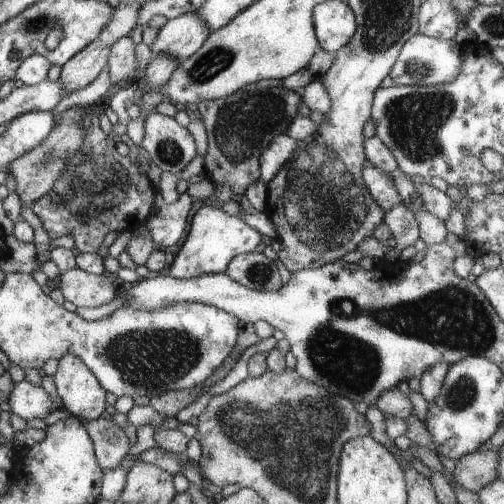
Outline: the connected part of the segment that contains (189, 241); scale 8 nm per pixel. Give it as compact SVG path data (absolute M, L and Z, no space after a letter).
M202 206L193 217L188 236L176 254L169 275L178 280L188 280L202 274L222 274L229 270L229 263L238 255L254 253L254 248L262 242L262 234L250 228L237 216L228 216L218 207Z

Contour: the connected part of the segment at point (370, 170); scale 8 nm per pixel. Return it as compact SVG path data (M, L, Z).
M367 164L364 170L364 182L370 196L386 210L386 213L396 204L402 203L402 197L394 184L394 179L392 180L382 170Z

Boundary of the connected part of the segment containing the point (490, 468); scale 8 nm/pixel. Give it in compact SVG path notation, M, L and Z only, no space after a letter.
M482 448L478 452L462 456L454 471L452 478L458 486L478 494L484 486L498 479L498 462L500 462L499 450Z

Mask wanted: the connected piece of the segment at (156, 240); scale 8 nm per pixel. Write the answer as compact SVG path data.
M185 192L179 195L174 204L161 205L159 212L146 222L146 228L156 250L164 250L175 245L182 238L184 230L188 230L191 208L192 197Z

